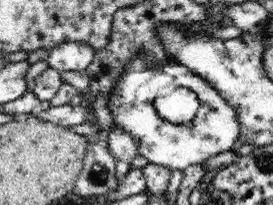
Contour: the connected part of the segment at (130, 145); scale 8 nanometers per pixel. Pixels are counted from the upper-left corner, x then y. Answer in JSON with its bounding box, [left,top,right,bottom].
[108,127,139,182]

